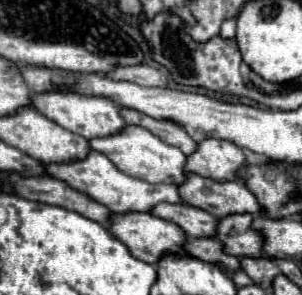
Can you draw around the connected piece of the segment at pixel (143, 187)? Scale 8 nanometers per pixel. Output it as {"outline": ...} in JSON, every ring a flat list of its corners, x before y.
{"outline":[[91,151,87,159,75,161,75,163,59,163,59,165,47,165,47,173,55,179,67,181,67,185,75,185,81,193,87,193,89,197,95,197,101,205,107,205,113,213,131,213,131,211,145,211,149,213,157,203,181,203,179,191,175,185,155,185,145,179,137,179,131,175,125,175,119,171,103,153]]}

